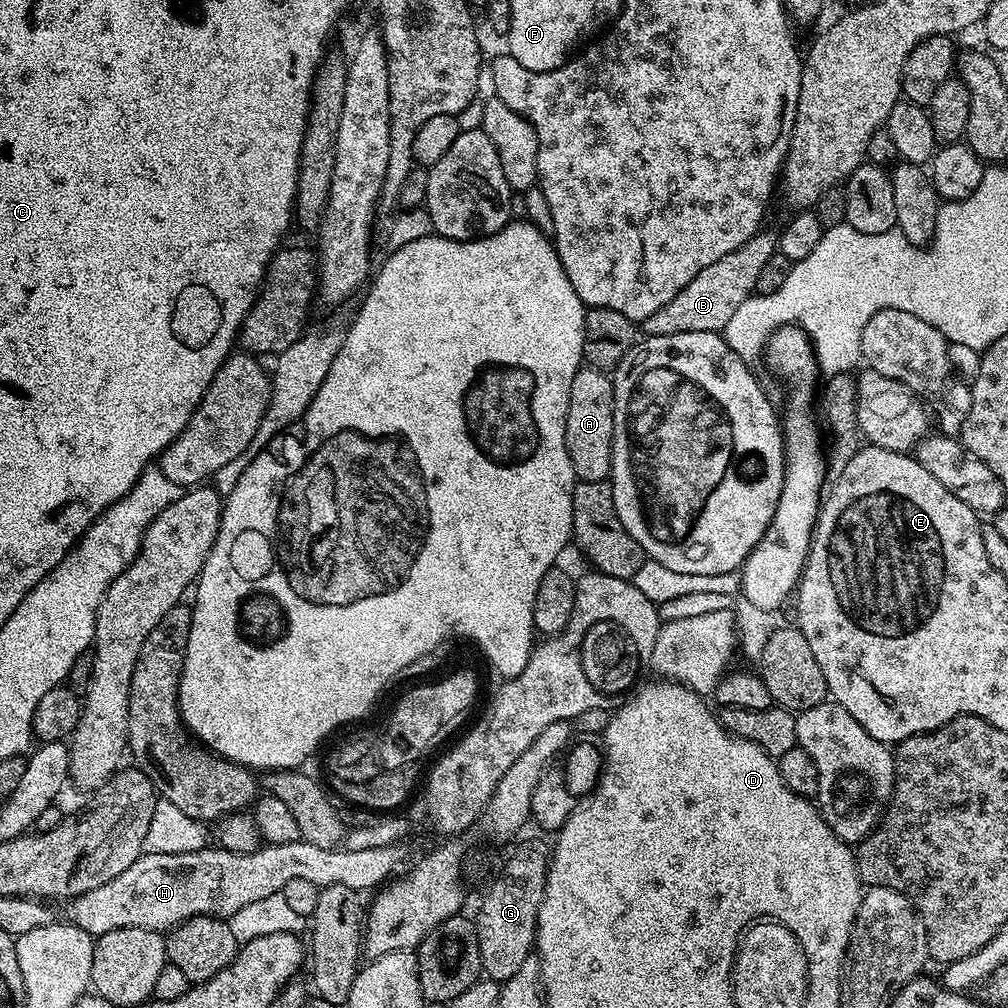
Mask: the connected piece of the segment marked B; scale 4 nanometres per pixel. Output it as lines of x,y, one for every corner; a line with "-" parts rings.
775,231
755,232
749,240
742,242
742,246
738,246
738,250
726,254
726,258
718,258
718,262
713,262
711,266
706,266
706,270
686,282
686,286
682,286
682,290
678,290
678,294
674,294
674,298
666,302
666,306
654,310
650,318
642,321
643,335
650,337
691,332
723,333
726,322
730,322
738,306
742,306
742,302
754,295
758,274
762,274
766,262
770,262
770,258
777,255
777,252
778,236

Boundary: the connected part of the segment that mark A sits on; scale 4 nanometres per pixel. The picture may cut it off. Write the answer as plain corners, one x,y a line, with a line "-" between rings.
582,366
570,382
570,402
564,427
566,450
570,454
577,481
598,482
612,475
612,439
614,438
614,390
607,371

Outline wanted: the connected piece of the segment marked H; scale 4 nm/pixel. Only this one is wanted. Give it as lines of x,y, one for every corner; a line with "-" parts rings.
298,839
285,844
268,844
259,847
252,853
232,853
219,846
207,846
192,853
156,854
145,852
134,862
134,866
122,870
118,878
110,878
95,890
86,890
86,894
74,896
67,901
67,919
86,930
91,936
98,937
110,930
123,928
141,928
154,930
161,934
176,928
195,916
218,916
231,918
242,906
250,906
250,902
258,902
261,898
270,898
270,894
283,892
286,882
293,878
302,878
305,882
314,882
320,889
326,886
350,886
361,890
376,890
393,875
392,871
400,864
404,856
403,843
382,846
374,850
354,850
349,852
343,847
323,848
310,842

